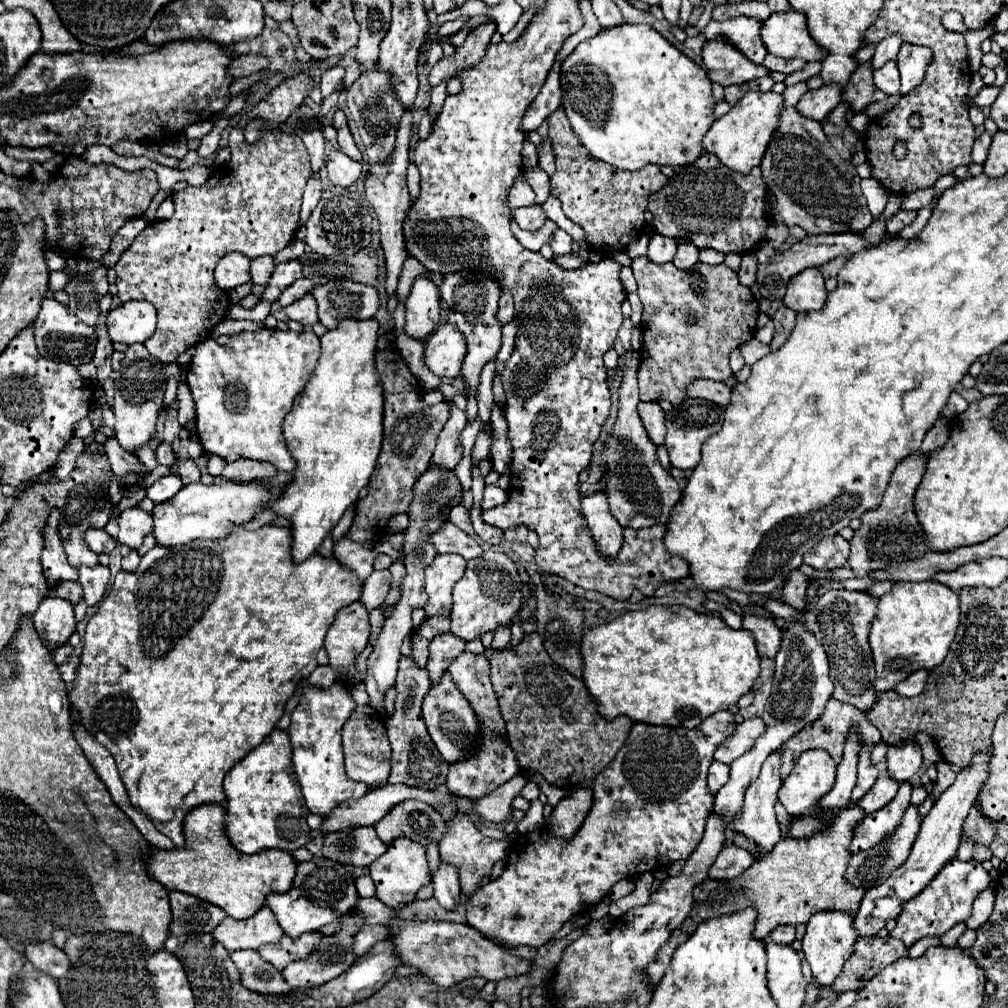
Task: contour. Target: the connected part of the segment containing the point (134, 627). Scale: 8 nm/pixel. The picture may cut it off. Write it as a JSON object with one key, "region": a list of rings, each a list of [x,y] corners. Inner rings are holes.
{"region":[[[234,525],[224,539],[196,541],[186,547],[156,545],[142,557],[138,571],[134,573],[120,571],[116,575],[108,597],[98,605],[98,611],[90,617],[86,625],[84,647],[80,653],[80,663],[76,667],[74,689],[68,691],[68,699],[80,713],[80,723],[114,757],[132,807],[134,809],[140,807],[140,811],[154,823],[154,827],[172,839],[176,847],[184,847],[182,825],[186,813],[190,813],[194,807],[204,803],[226,801],[222,789],[224,775],[236,761],[240,761],[248,751],[260,745],[260,741],[264,741],[264,737],[276,727],[278,719],[284,713],[284,705],[288,697],[294,693],[298,681],[302,677],[308,677],[316,669],[318,665],[316,653],[322,647],[324,635],[330,623],[334,621],[336,611],[360,599],[362,583],[356,579],[354,573],[344,569],[334,557],[324,559],[318,553],[314,553],[312,557],[308,557],[308,561],[304,561],[304,565],[292,565],[290,543],[292,537],[286,527],[266,525],[260,527],[258,531],[246,531],[242,525]]]}

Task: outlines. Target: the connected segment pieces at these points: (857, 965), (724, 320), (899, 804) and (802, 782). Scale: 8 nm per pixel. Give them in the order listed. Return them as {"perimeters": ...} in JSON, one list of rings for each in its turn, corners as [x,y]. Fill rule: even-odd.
{"perimeters":[[[[866,937],[858,939],[854,953],[844,963],[840,975],[830,985],[836,993],[844,991],[858,991],[864,987],[874,975],[880,973],[886,965],[894,963],[900,957],[906,957],[908,949],[902,941],[896,941],[894,937]]],[[[636,257],[632,261],[634,277],[638,283],[638,295],[644,305],[644,343],[642,343],[642,363],[638,373],[640,385],[640,399],[642,401],[660,401],[668,399],[672,405],[678,405],[688,397],[688,385],[694,379],[712,379],[712,381],[726,381],[732,375],[728,365],[728,355],[734,347],[750,341],[756,331],[758,319],[758,301],[748,287],[738,281],[738,275],[728,269],[724,263],[708,265],[696,263],[692,269],[676,269],[672,263],[656,265],[648,261],[648,257]],[[700,269],[724,269],[724,289],[708,287],[708,279],[702,277],[704,271]]],[[[908,781],[900,783],[896,797],[888,805],[884,805],[876,813],[870,813],[864,817],[864,821],[858,825],[858,829],[854,833],[850,849],[854,853],[858,853],[860,849],[868,849],[868,847],[876,845],[880,841],[880,837],[884,837],[884,833],[892,833],[892,829],[900,823],[900,817],[910,803],[910,793],[912,793],[912,785]]],[[[810,749],[800,755],[792,773],[778,791],[778,801],[792,817],[800,817],[824,797],[836,779],[836,763],[824,749]]]]}

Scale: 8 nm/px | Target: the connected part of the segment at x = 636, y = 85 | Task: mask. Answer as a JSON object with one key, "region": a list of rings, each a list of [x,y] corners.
{"region":[[[618,25],[598,33],[564,59],[560,69],[562,107],[570,119],[572,131],[592,157],[608,161],[618,169],[636,171],[648,163],[688,165],[702,149],[702,137],[714,123],[712,81],[706,71],[668,43],[650,25]]]}

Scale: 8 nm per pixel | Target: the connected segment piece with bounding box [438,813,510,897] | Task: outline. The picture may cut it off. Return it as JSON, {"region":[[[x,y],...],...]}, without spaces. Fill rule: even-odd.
{"region":[[[458,813],[454,819],[448,821],[448,833],[446,833],[444,841],[440,841],[438,849],[440,849],[440,861],[458,869],[462,893],[466,897],[472,897],[482,887],[482,879],[490,875],[494,863],[506,859],[508,845],[510,845],[508,841],[494,841],[494,839],[482,835],[474,827],[474,823],[468,819],[466,813]]]}

